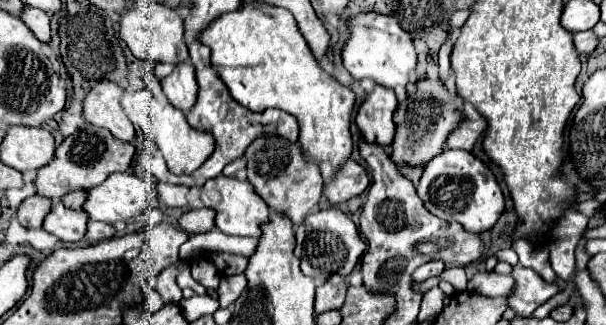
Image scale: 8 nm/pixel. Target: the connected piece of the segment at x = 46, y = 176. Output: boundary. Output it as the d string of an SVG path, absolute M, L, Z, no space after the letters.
M85 123L75 135L65 137L65 141L55 151L53 161L39 169L35 179L37 193L53 201L59 201L71 189L89 191L93 185L101 185L111 173L127 171L133 155L135 155L135 147L131 143L117 141L107 129Z

